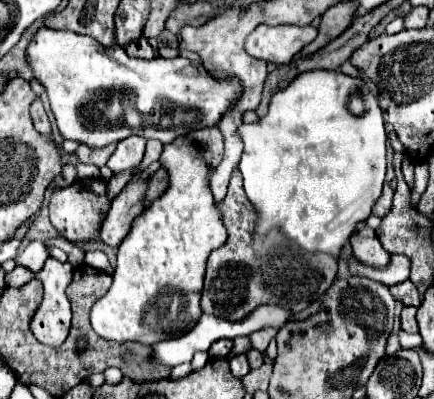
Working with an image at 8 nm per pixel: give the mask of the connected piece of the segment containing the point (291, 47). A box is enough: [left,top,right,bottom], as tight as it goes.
[246,26,318,64]

